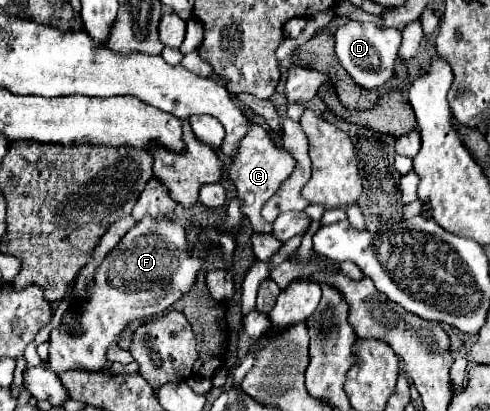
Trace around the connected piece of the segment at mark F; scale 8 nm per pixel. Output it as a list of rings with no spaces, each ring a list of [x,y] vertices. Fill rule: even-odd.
[[[153,217],[139,221],[103,259],[95,277],[95,285],[89,289],[85,301],[77,305],[83,331],[75,335],[65,335],[59,327],[51,331],[49,369],[57,377],[69,369],[103,369],[107,363],[107,347],[117,343],[119,333],[131,319],[143,319],[161,313],[191,289],[195,275],[205,265],[205,259],[201,255],[189,253],[187,247],[185,229],[179,223]]]

